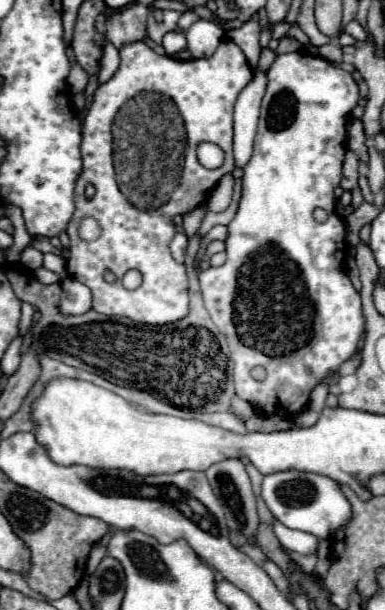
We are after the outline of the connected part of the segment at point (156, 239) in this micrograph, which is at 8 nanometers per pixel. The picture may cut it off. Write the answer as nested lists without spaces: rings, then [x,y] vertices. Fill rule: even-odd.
[[[231,39],[221,41],[217,51],[209,59],[179,61],[171,57],[161,57],[143,41],[125,45],[119,53],[121,53],[121,65],[117,73],[107,83],[97,87],[93,105],[83,123],[83,143],[81,143],[83,173],[77,179],[75,213],[67,225],[67,235],[71,241],[69,253],[67,253],[67,273],[93,291],[93,309],[97,313],[127,317],[141,325],[169,325],[183,319],[189,313],[187,269],[183,263],[177,263],[169,251],[169,241],[177,233],[173,225],[173,215],[189,213],[193,207],[203,203],[209,197],[209,191],[217,185],[217,181],[225,173],[231,173],[235,169],[233,105],[237,101],[237,95],[253,79],[253,71],[241,47]],[[121,105],[123,107],[127,105],[127,107],[125,107],[125,113],[117,119],[117,111]],[[203,141],[211,141],[225,151],[225,163],[219,169],[213,169],[213,171],[205,169],[197,161],[195,149]],[[85,183],[95,185],[97,193],[93,199],[83,197]],[[85,215],[95,217],[103,229],[97,241],[87,243],[77,235],[79,221]],[[105,269],[115,273],[113,283],[107,283],[103,279]],[[129,269],[137,269],[143,275],[143,283],[135,291],[127,291],[121,285],[121,277]]]

